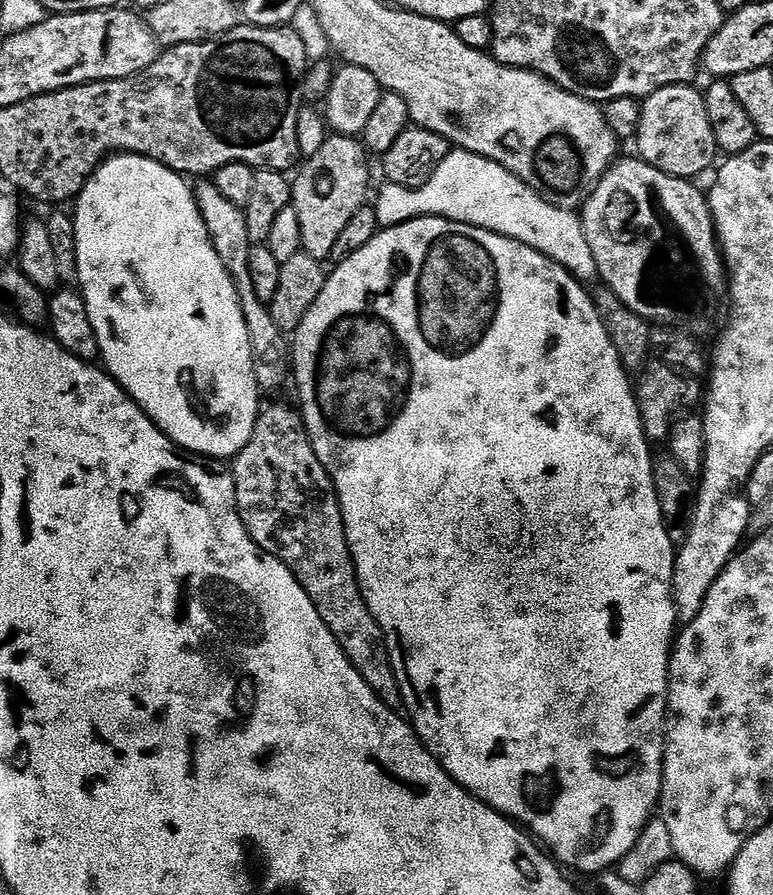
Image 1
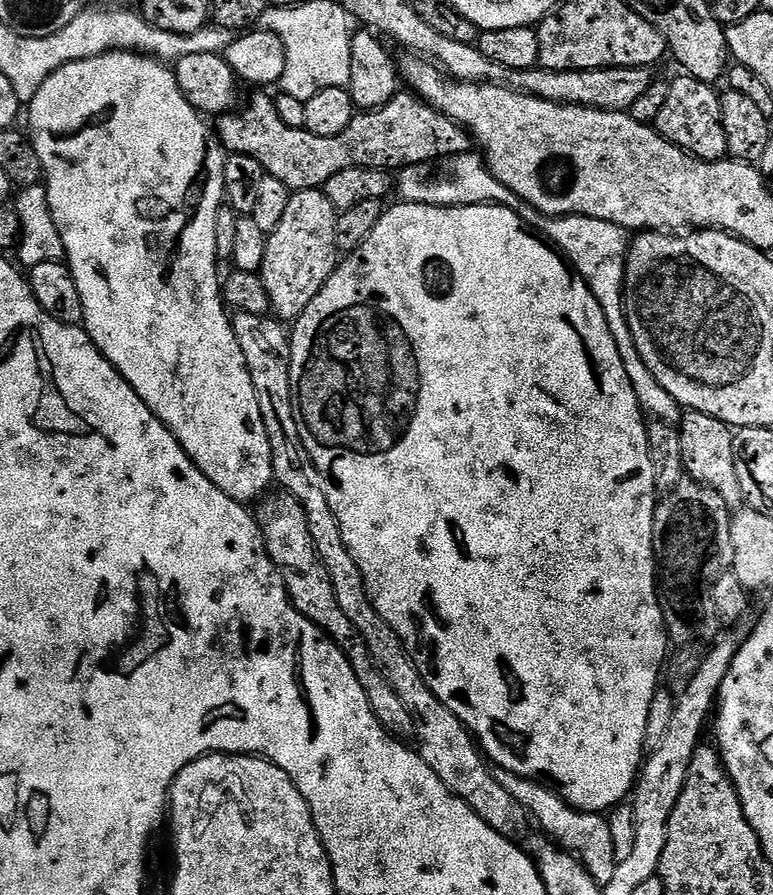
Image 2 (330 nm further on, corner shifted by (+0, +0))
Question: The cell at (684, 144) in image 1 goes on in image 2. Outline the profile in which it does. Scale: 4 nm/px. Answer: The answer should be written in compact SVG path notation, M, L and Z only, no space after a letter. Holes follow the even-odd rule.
M680 74L676 81L673 79L668 89L670 95L666 97L654 125L662 139L669 140L697 160L714 162L725 159L728 156L728 147L726 130L722 130L722 110L717 89L687 74Z

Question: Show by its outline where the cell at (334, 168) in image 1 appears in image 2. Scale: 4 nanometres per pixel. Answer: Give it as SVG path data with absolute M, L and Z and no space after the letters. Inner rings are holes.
M318 188L293 192L286 215L278 222L278 230L267 233L266 258L259 276L270 294L272 312L281 321L294 322L314 302L330 277L338 272L338 253L334 246L334 222L337 210Z

